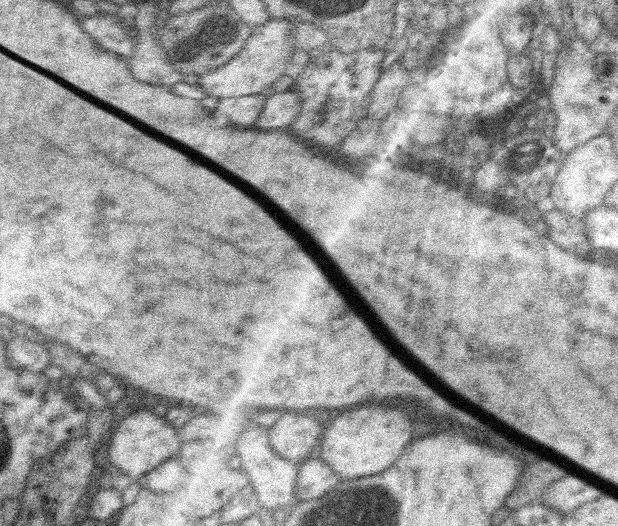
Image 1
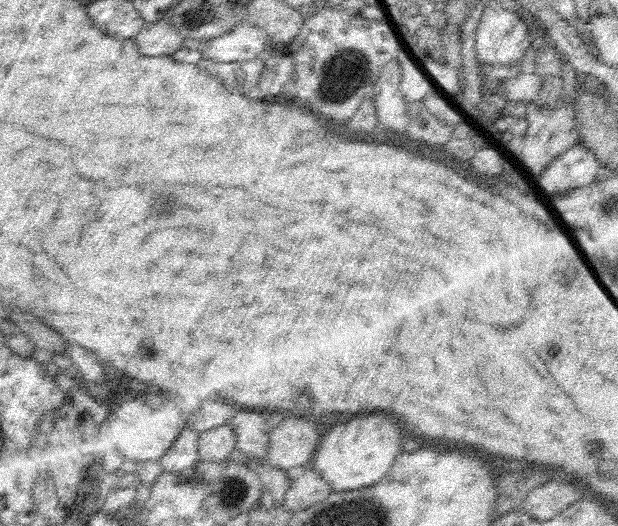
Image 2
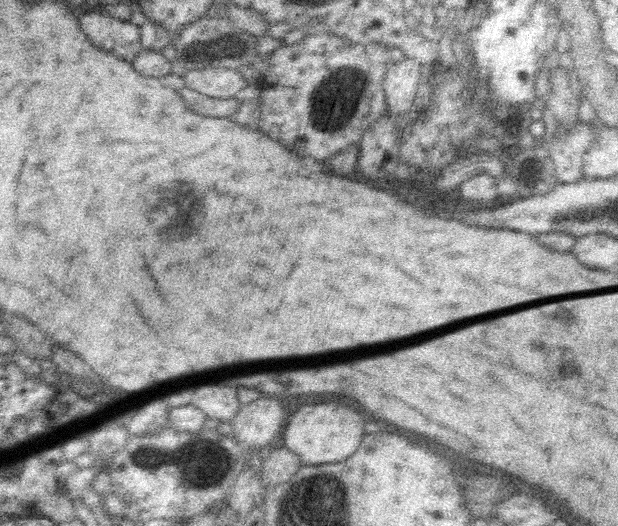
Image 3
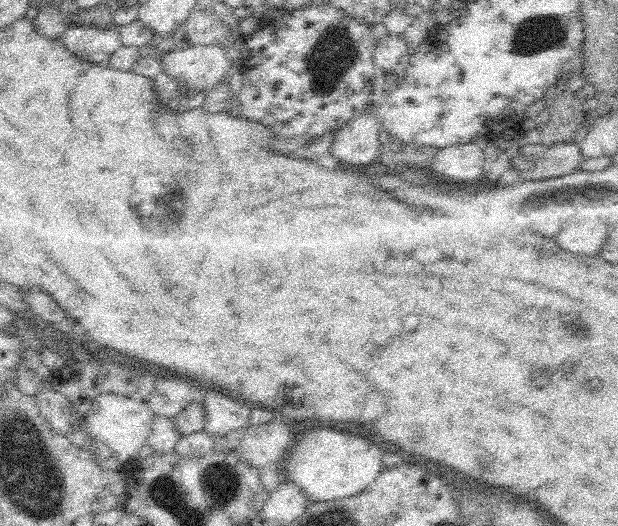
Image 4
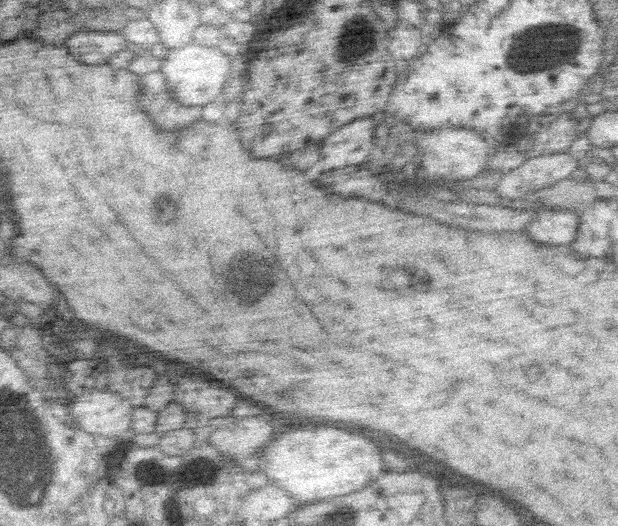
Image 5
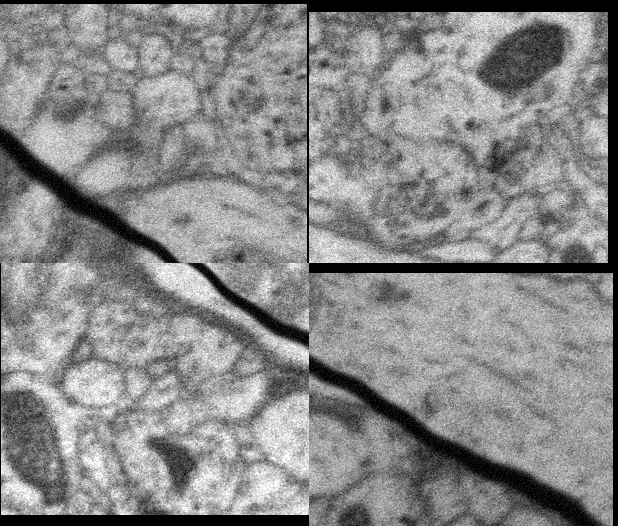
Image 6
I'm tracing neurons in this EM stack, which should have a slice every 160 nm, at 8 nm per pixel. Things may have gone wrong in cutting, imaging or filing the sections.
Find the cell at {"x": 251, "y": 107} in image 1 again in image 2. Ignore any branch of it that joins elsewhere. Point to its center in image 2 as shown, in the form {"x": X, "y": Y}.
{"x": 241, "y": 77}

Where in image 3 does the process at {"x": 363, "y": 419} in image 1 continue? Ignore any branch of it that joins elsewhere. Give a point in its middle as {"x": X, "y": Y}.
{"x": 318, "y": 434}

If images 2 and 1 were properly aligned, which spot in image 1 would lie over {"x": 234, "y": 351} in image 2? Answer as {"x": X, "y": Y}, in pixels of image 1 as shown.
{"x": 233, "y": 354}

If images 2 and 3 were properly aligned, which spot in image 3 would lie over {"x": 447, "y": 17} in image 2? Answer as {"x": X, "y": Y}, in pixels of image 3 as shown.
{"x": 457, "y": 17}

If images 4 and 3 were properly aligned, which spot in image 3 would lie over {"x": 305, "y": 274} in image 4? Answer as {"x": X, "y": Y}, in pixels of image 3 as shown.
{"x": 298, "y": 298}

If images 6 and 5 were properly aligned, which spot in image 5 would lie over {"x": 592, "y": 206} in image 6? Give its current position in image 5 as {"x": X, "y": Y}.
{"x": 606, "y": 179}

